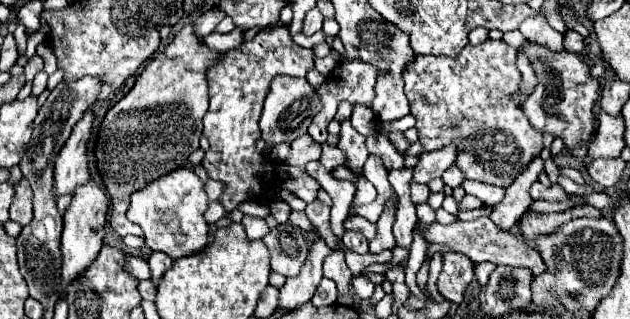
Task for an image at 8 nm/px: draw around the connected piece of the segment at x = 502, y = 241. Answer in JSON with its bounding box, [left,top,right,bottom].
[416,216,546,276]

